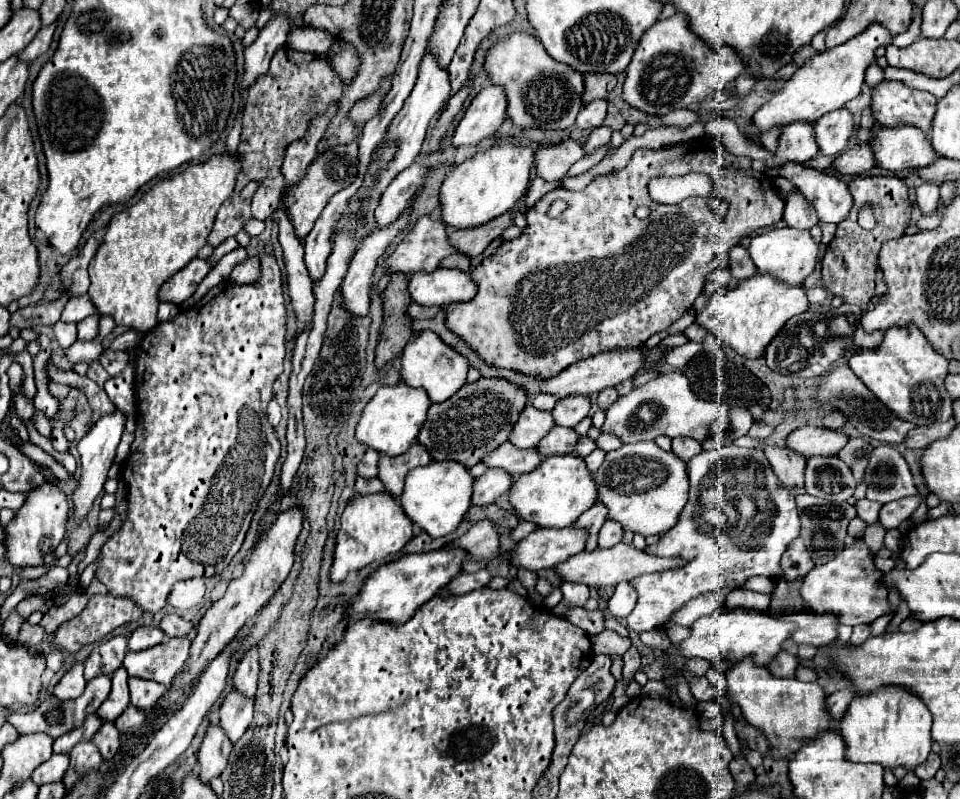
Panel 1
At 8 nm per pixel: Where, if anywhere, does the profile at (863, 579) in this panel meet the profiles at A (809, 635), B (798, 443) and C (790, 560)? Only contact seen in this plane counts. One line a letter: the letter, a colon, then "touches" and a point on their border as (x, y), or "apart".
A: touches (824, 614)
B: apart
C: touches (808, 572)

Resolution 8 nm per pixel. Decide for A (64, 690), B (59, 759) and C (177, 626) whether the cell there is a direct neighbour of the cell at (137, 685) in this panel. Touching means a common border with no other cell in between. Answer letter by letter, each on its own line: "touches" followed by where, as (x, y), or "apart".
A: apart
B: apart
C: apart

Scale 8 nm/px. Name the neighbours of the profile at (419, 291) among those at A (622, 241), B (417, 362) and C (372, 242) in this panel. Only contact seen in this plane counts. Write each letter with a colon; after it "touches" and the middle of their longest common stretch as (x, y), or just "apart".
A: touches (467, 300)
B: apart
C: apart

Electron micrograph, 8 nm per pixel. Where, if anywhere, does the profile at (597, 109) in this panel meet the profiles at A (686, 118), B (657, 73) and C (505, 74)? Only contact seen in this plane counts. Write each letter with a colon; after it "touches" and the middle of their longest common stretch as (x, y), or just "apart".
A: apart
B: apart
C: touches (577, 116)

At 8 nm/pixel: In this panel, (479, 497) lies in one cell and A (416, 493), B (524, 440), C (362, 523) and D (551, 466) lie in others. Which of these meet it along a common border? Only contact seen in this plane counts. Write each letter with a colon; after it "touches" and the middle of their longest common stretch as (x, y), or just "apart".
A: touches (471, 491)
B: apart
C: apart
D: touches (510, 486)

